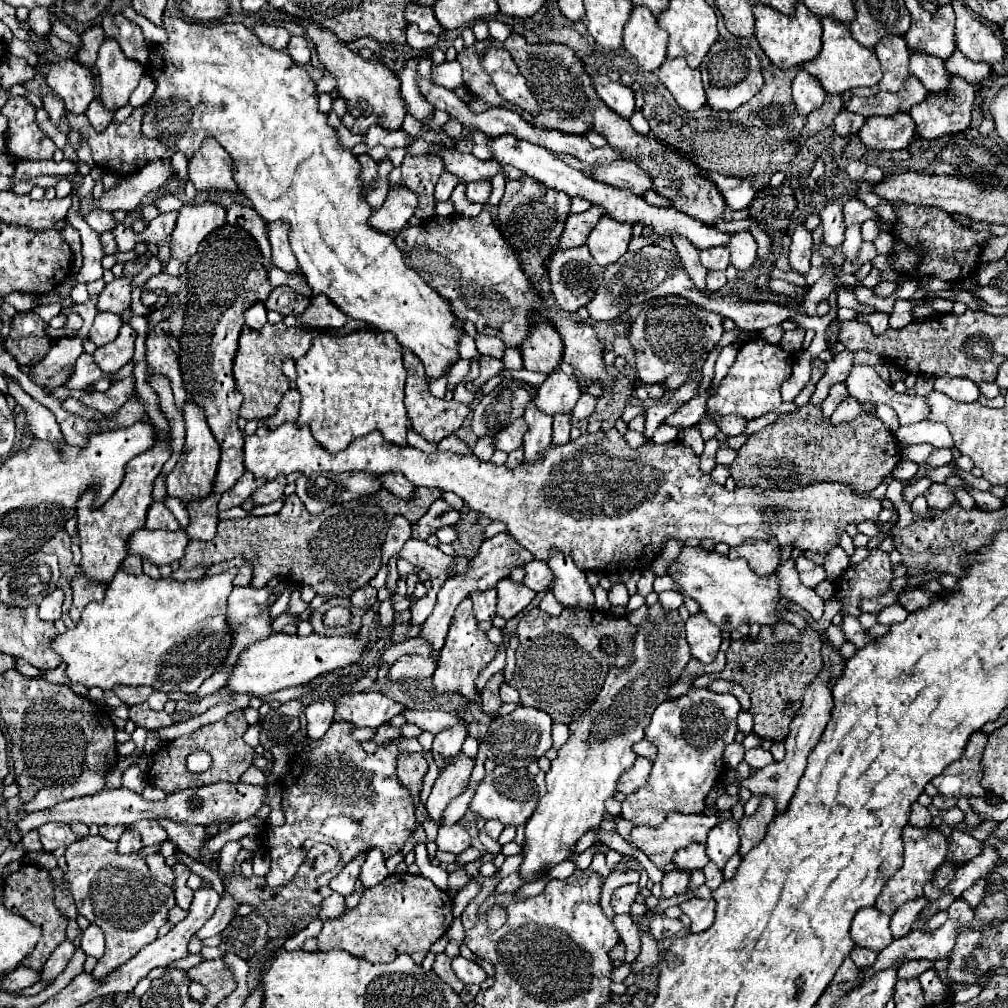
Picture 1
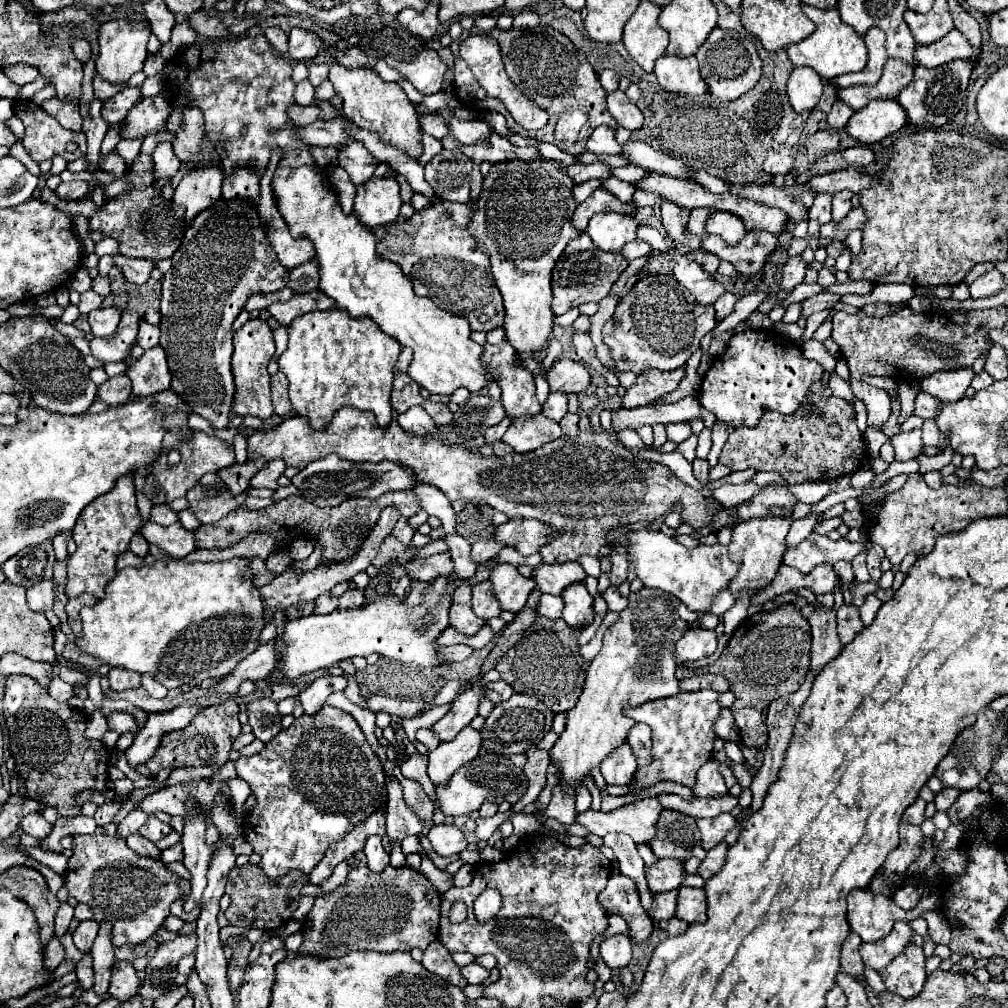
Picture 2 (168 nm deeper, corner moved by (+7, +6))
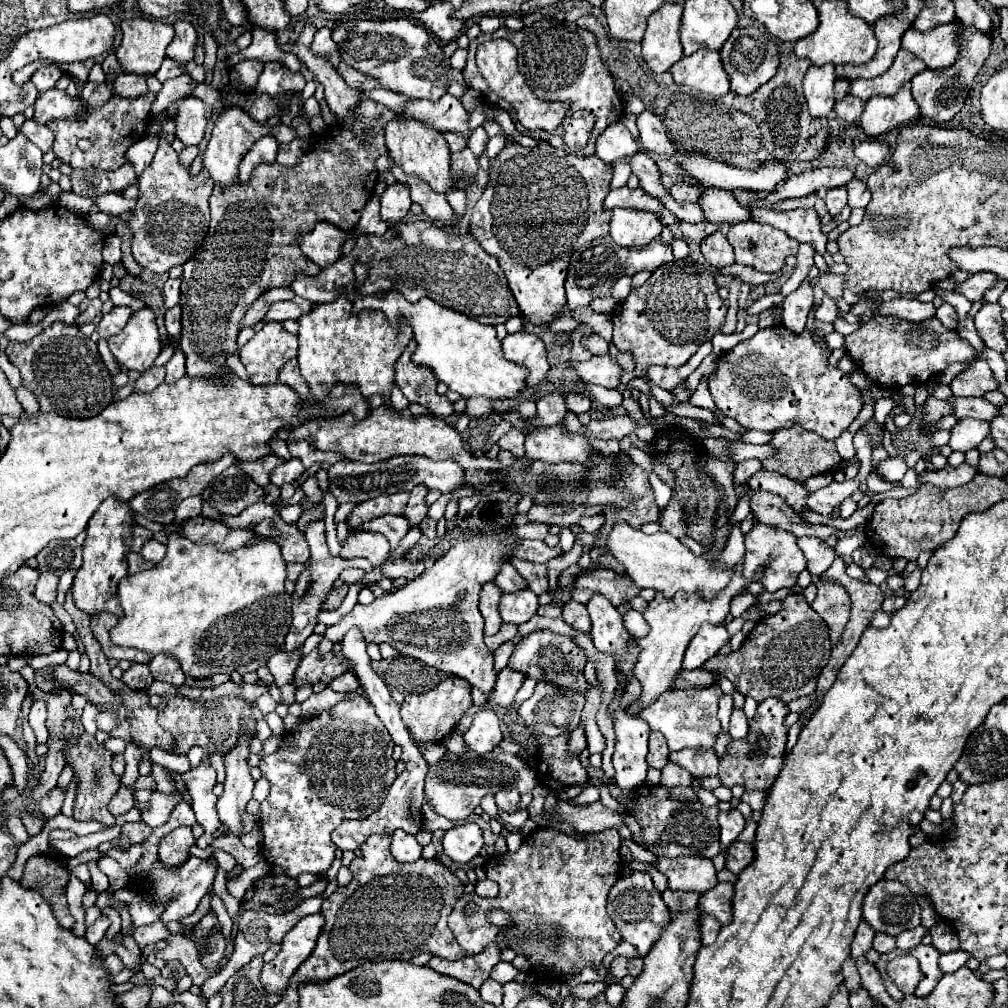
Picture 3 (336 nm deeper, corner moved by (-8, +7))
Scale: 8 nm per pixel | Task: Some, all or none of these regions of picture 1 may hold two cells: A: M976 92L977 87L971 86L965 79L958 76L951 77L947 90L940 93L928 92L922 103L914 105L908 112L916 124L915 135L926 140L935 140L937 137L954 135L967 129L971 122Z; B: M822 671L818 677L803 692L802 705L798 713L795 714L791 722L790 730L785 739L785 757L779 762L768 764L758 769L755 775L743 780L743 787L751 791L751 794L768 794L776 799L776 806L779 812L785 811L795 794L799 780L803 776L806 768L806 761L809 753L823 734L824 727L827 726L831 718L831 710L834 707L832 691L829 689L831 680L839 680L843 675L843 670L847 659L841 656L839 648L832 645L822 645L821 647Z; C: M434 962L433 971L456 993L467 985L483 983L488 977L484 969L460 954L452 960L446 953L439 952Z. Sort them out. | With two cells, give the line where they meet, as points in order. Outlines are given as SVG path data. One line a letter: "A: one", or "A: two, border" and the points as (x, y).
A: one
B: one
C: two, border (452, 960), (452, 971), (465, 985)

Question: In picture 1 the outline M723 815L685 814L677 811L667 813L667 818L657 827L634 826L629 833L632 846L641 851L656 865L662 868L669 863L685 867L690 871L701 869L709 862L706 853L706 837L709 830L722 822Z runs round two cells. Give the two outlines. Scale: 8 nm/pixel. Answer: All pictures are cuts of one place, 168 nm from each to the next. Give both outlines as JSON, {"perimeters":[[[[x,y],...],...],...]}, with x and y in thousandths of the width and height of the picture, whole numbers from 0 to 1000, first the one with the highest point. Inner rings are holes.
{"perimeters":[[[[672,805],[662,807],[662,812],[652,820],[629,819],[624,826],[627,839],[636,844],[651,858],[657,861],[667,855],[671,844],[683,840],[685,836],[699,837],[703,823],[716,815],[717,809],[680,808]]],[[[685,836],[683,840],[674,842],[668,849],[667,856],[672,860],[680,860],[685,864],[695,862],[703,855],[703,849],[700,846],[699,837]]]]}

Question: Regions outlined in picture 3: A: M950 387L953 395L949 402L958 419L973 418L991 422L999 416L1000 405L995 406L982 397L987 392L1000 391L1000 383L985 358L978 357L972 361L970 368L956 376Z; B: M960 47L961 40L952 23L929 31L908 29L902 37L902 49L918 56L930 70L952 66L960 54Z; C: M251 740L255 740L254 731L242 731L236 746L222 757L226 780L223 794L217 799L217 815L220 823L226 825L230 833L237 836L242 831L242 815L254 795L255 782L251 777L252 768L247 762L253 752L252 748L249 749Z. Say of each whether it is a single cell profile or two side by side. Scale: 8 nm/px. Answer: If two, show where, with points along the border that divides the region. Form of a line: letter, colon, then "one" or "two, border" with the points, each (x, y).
A: two, border (953, 395), (967, 397), (981, 397)
B: one
C: one

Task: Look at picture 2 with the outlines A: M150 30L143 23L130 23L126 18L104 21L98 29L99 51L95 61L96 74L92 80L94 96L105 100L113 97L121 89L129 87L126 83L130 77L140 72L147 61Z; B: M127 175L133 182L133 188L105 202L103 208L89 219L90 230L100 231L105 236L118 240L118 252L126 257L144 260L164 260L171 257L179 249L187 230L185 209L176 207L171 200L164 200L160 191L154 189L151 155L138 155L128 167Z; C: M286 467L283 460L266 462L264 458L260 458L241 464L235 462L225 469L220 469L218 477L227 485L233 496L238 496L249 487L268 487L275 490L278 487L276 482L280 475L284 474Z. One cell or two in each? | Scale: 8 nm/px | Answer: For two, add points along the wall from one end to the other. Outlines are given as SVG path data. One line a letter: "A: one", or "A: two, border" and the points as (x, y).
A: two, border (96, 74), (113, 84), (125, 82)
B: one
C: two, border (267, 462), (249, 479), (249, 486)

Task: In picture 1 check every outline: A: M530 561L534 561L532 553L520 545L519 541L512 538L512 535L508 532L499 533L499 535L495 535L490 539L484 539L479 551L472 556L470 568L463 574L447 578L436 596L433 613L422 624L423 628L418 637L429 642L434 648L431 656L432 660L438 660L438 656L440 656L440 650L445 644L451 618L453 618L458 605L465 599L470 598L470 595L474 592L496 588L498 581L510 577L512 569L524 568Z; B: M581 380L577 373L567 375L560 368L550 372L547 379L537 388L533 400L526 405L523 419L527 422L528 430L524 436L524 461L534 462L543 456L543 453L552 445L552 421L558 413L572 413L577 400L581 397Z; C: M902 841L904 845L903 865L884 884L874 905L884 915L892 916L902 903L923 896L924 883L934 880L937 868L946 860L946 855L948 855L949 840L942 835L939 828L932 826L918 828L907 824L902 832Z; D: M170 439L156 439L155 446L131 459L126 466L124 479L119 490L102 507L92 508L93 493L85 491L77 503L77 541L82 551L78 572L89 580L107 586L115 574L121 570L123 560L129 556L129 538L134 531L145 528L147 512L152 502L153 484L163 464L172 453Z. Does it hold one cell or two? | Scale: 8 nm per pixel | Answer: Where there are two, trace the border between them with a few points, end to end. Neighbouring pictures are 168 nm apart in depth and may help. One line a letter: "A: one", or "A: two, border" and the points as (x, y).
A: one
B: two, border (533, 399), (544, 412), (552, 416)
C: one
D: one

